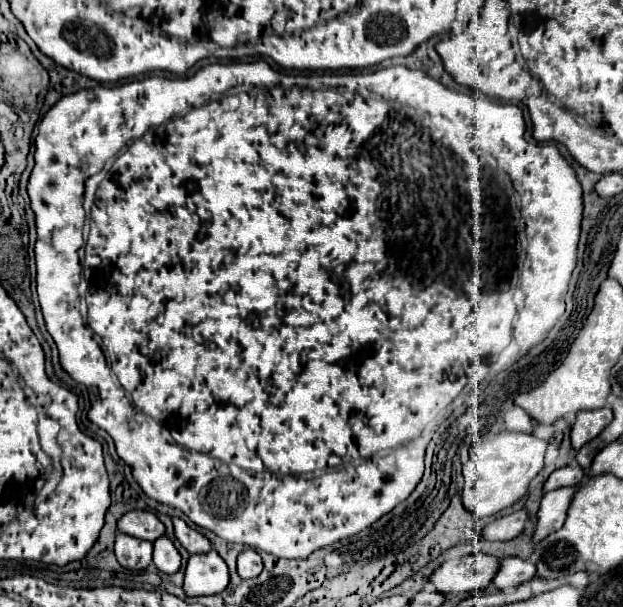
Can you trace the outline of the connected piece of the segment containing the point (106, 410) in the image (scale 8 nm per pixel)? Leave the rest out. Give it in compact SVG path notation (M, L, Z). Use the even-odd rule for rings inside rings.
M260 59L260 60L258 60L258 61L253 61L253 63L241 63L241 62L230 62L230 63L223 63L223 64L222 64L222 63L218 63L218 62L216 62L216 63L214 63L214 64L209 64L209 65L207 65L207 67L203 67L203 69L201 69L201 71L197 71L197 73L195 73L195 75L193 75L193 77L187 77L187 79L182 79L182 78L179 78L179 79L167 79L167 78L160 78L160 77L156 77L156 76L148 76L148 77L145 77L145 78L142 78L142 79L135 79L135 80L132 80L132 81L128 81L128 82L127 82L127 83L126 83L126 82L125 82L125 83L123 83L123 84L121 84L121 85L116 85L116 86L113 86L113 87L105 87L105 86L102 86L102 85L100 85L100 86L98 86L98 87L95 87L95 89L83 89L83 91L77 91L77 93L73 93L73 95L65 95L65 97L61 97L61 99L59 99L59 101L57 101L57 103L55 103L55 105L53 105L53 107L51 107L51 109L49 109L49 111L47 111L47 115L45 115L45 117L43 117L43 121L41 121L41 123L39 123L39 135L37 135L37 137L35 137L35 167L33 167L33 171L31 171L31 177L29 177L29 185L27 185L27 191L29 191L29 197L31 197L31 207L33 207L33 211L35 211L35 217L37 217L37 243L35 243L35 257L37 257L37 295L39 295L39 305L41 305L41 311L43 311L43 317L45 317L45 325L47 325L47 331L49 331L49 335L51 335L51 337L53 337L53 341L55 341L55 345L57 345L57 349L59 349L59 363L61 363L61 367L63 367L63 371L65 371L65 373L69 373L69 377L73 377L73 379L75 379L75 381L77 381L77 383L83 383L83 385L85 385L85 387L87 387L87 391L89 391L89 395L91 395L91 411L89 411L89 421L91 421L91 423L95 423L95 425L97 425L97 427L99 427L99 429L103 429L103 431L107 431L107 433L109 433L109 435L111 435L111 437L113 437L113 441L115 441L115 447L117 447L117 455L119 455L119 457L121 457L121 459L123 459L123 461L125 461L125 463L127 463L127 465L129 465L129 467L131 467L131 473L133 473L133 477L135 477L135 481L137 481L137 483L139 483L139 487L141 487L141 489L143 489L143 491L145 491L145 495L147 495L147 497L149 497L149 499L155 499L155 501L159 501L159 503L163 503L163 505L169 505L169 507L175 507L175 509L179 509L179 511L183 511L183 513L185 513L185 515L187 515L187 517L189 517L189 519L191 519L191 521L193 521L193 523L195 523L195 525L197 525L197 527L203 527L203 529L209 529L209 531L213 531L213 533L215 533L215 535L217 535L217 537L221 537L221 539L225 539L225 541L229 541L229 543L243 543L243 545L249 545L249 547L253 547L253 549L261 549L261 551L267 551L267 553L271 553L271 555L275 555L275 557L283 557L283 559L305 559L305 557L309 557L309 555L311 555L311 553L313 553L313 551L315 551L315 549L321 549L321 547L327 547L327 545L331 545L331 543L335 543L335 541L339 541L339 539L345 539L345 537L351 537L351 535L357 535L357 533L359 533L359 531L363 531L363 529L367 529L367 527L371 527L371 525L373 525L373 523L375 523L375 521L377 521L377 519L379 519L379 517L383 517L383 515L385 515L385 513L389 513L389 509L393 509L393 507L397 507L397 505L399 505L399 503L401 503L401 501L405 501L405 497L407 497L407 495L409 495L409 493L411 493L411 491L413 491L413 489L415 489L415 485L417 485L417 481L421 481L421 475L423 475L423 457L425 457L425 447L427 447L427 443L430 443L430 441L431 441L431 439L432 439L432 436L433 436L433 434L434 434L434 432L435 432L435 431L436 431L436 430L437 430L437 429L438 429L438 427L439 427L439 425L441 425L441 424L442 424L442 423L443 423L443 422L444 422L444 421L445 421L445 420L446 420L446 418L448 418L448 417L449 417L449 416L450 416L450 415L451 415L451 413L453 413L453 411L454 411L454 407L463 407L463 406L464 406L464 407L465 407L465 409L466 409L466 411L467 411L467 409L468 409L468 410L469 410L469 409L470 409L470 427L469 427L469 428L468 428L468 432L469 432L469 433L468 433L468 434L470 434L470 437L469 437L469 441L470 441L470 442L471 442L471 443L470 443L470 448L469 448L469 450L471 450L471 447L473 447L473 445L475 445L475 443L477 443L477 441L483 441L483 437L484 437L484 435L485 435L485 434L486 434L486 433L487 433L487 432L488 432L488 431L489 431L489 429L490 429L490 427L491 427L491 426L492 426L492 425L493 425L493 424L494 424L494 423L495 423L495 422L496 422L496 419L497 419L497 417L495 417L495 421L493 421L493 423L491 423L491 425L487 425L487 429L485 429L485 417L479 417L479 409L477 409L477 407L479 407L479 403L483 403L483 395L485 395L485 391L487 391L487 389L489 389L489 383L491 383L491 381L493 381L493 379L495 379L495 377L497 377L497 375L499 375L499 373L500 373L500 372L503 372L503 371L505 371L505 369L509 369L509 367L511 367L511 365L514 365L514 364L515 364L515 363L516 363L516 362L517 362L517 361L518 361L518 360L519 360L519 359L521 359L521 357L523 357L523 356L524 356L524 355L526 355L526 354L527 354L527 351L529 351L529 349L531 349L531 347L533 347L533 345L537 345L537 343L541 343L541 341L543 341L543 339L545 339L545 333L549 333L549 329L551 329L551 327L553 327L553 325L555 325L555 323L557 323L557 319L559 319L559 317L561 317L561 315L563 315L563 313L565 313L565 295L567 295L567 285L569 285L569 279L571 279L571 273L573 273L573 269L575 269L575 259L577 259L577 243L579 243L579 233L581 233L581 213L583 213L583 199L581 199L581 185L579 185L579 181L577 181L577 177L575 177L575 173L573 173L573 169L571 169L571 167L569 167L569 163L567 163L567 161L565 161L565 159L563 159L563 157L561 157L561 153L559 153L559 149L557 149L557 147L555 147L555 145L541 145L541 143L531 143L531 141L527 141L527 139L525 139L525 129L527 129L527 127L525 127L525 119L523 119L523 111L521 111L521 109L519 109L519 107L517 107L517 105L515 105L515 103L493 103L493 101L491 101L491 100L490 100L490 99L488 99L488 98L485 98L485 97L487 97L487 96L485 96L485 95L484 95L484 96L483 96L483 97L482 97L482 96L479 96L479 97L480 97L480 98L478 98L478 99L475 99L475 97L472 97L472 95L471 95L471 94L468 94L468 93L463 93L463 92L460 92L460 91L455 91L455 90L454 90L454 89L451 89L451 88L449 88L449 87L446 87L446 86L444 86L444 85L442 85L442 84L440 84L440 82L439 82L439 81L435 81L435 79L431 79L431 77L429 77L429 75L425 75L425 73L423 73L423 71L413 71L413 69L407 69L407 67L403 67L403 65L395 65L395 67L387 67L387 69L381 69L381 71L375 71L375 72L369 72L369 73L344 73L344 74L339 74L339 73L327 73L327 89L311 89L311 87L293 87L293 89L283 89L283 87L273 87L273 85L283 85L283 81L285 81L285 77L287 77L287 75L283 75L283 73L279 73L279 71L275 71L275 69L271 69L271 65L269 65L269 63L267 63L267 61L264 61L264 60L262 60L262 59ZM389 100L396 100L396 101L397 101L397 103L398 103L398 104L400 104L400 105L389 105ZM131 133L139 133L139 135L137 135L137 137L141 137L141 139L137 139L137 137L135 137L135 139L133 139L133 141L129 141L129 135L131 135ZM484 150L487 150L487 151L489 151L489 153L490 153L490 154L492 154L492 156L493 156L493 158L496 158L496 161L497 161L497 163L498 163L498 165L500 165L500 168L501 168L501 169L503 169L503 170L504 170L504 171L505 171L505 173L506 173L506 174L507 174L507 175L508 175L508 177L509 177L509 179L511 179L511 181L513 181L513 187L514 187L514 188L515 188L515 190L516 190L516 191L517 191L517 193L519 193L519 195L521 195L521 215L519 215L519 205L517 205L517 199L509 199L509 197L511 197L511 195L509 195L509 193L511 193L511 191L509 191L509 185L507 185L507 197L505 197L505 189L497 189L497 187L495 187L495 185L497 185L497 181L495 181L495 179L491 179L491 183L489 183L489 185L493 185L493 189L489 189L489 187L487 187L487 189L483 189L483 187L485 187L485 183L483 183L483 181L485 181L485 179L483 179L483 177L479 177L479 175L481 175L481 163L479 163L479 157L477 157L477 154L481 154L481 153L483 153L483 152L484 152ZM117 153L119 153L119 157L117 157L117 159L115 159L115 163L113 163L113 167L111 167L111 171L109 171L109 173L107 173L107 177L105 177L105 179L103 179L103 183L101 183L101 185L99 185L99 189L97 189L97 199L95 199L95 205L93 205L93 209L91 209L91 233L89 233L89 239L87 239L87 245L85 245L85 259L83 259L83 273L85 273L85 277L87 277L87 279L89 279L89 291L87 291L87 307L89 307L89 315L87 315L87 317L89 317L89 319L87 319L87 321L89 321L89 325L91 325L91 329L93 329L93 331L95 331L95 333L97 333L97 335L101 335L101 339L103 339L103 343L105 343L105 347L109 347L109 357L111 357L111 367L113 367L113 371L115 371L115 375L117 375L117 377L119 377L119 383L121 383L121 385L123 385L123 387L125 387L125 389L127 389L127 391L129 391L129 393L131 393L131 397L133 397L133 401L131 401L131 399L129 399L129 397L127 397L127 391L125 391L125 389L123 389L123 387L121 387L121 385L117 385L117 383L115 383L115 381L113 381L113 377L111 377L111 367L109 367L109 365L107 365L107 363L105 363L105 353L103 353L103 349L101 349L101 345L99 345L99 341L97 341L97 335L95 335L95 333L93 333L93 331L91 331L91 329L89 329L89 325L87 325L87 323L85 323L85 319L83 319L83 315L81 315L81 311L79 311L79 293L77 293L77 285L79 285L79 279L81 279L81 263L79 263L79 249L81 249L81 245L83 245L83 235L81 235L81 229L83 229L83 223L85 223L85 211L83 211L83 191L85 191L85 181L87 181L87 177L91 177L91 175L93 175L93 173L99 173L99 171L101 171L101 169L103 169L103 167L105 167L105 163L107 163L107 159L111 159L111 157L115 157L115 155L117 155ZM523 231L525 231L525 234L526 234L526 236L527 236L527 243L526 243L526 246L525 246L525 247L524 247L524 249L523 249L523 250L522 250L522 251L521 251L521 233L523 233ZM155 409L159 409L159 411L163 411L163 413L165 413L165 415L167 415L167 417L165 417L165 421L163 421L163 423L161 423L161 419L159 419L159 417L157 417L157 415L159 415L159 413L155 413Z

